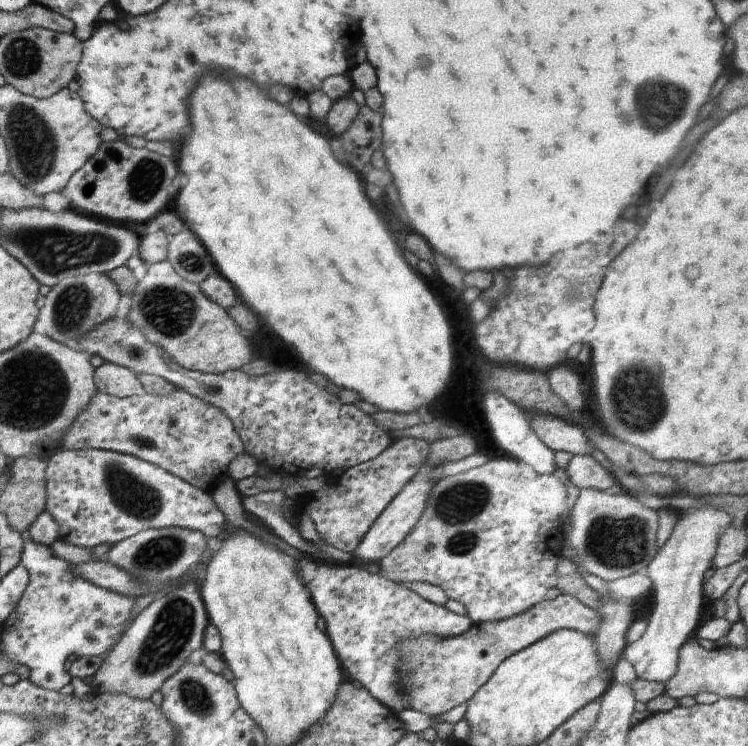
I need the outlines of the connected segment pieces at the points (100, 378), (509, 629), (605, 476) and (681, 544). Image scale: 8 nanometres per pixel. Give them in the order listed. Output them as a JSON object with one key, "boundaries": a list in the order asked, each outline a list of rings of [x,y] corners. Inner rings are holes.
{"boundaries":[[[[106,362],[97,368],[96,385],[101,393],[115,397],[133,397],[145,392],[133,370]]],[[[559,595],[554,599],[542,599],[512,619],[474,624],[460,636],[440,639],[434,635],[418,635],[405,639],[398,646],[403,658],[401,675],[410,706],[431,717],[446,714],[469,701],[505,658],[563,628],[594,635],[600,623],[601,615],[596,609],[584,606],[570,595]]],[[[573,455],[567,466],[569,480],[578,488],[593,488],[601,491],[617,482],[612,470],[605,469],[590,455]]],[[[702,505],[695,509],[688,509],[681,512],[681,515],[674,526],[670,538],[659,548],[657,555],[645,566],[645,574],[652,581],[656,606],[650,614],[648,627],[639,640],[632,644],[626,644],[621,652],[620,658],[628,660],[634,666],[637,678],[642,680],[654,680],[666,684],[677,671],[679,661],[678,651],[680,647],[694,636],[698,626],[701,613],[701,602],[703,597],[704,574],[709,568],[714,568],[713,558],[721,539],[722,533],[732,526],[732,516],[722,508],[711,505]]]]}

